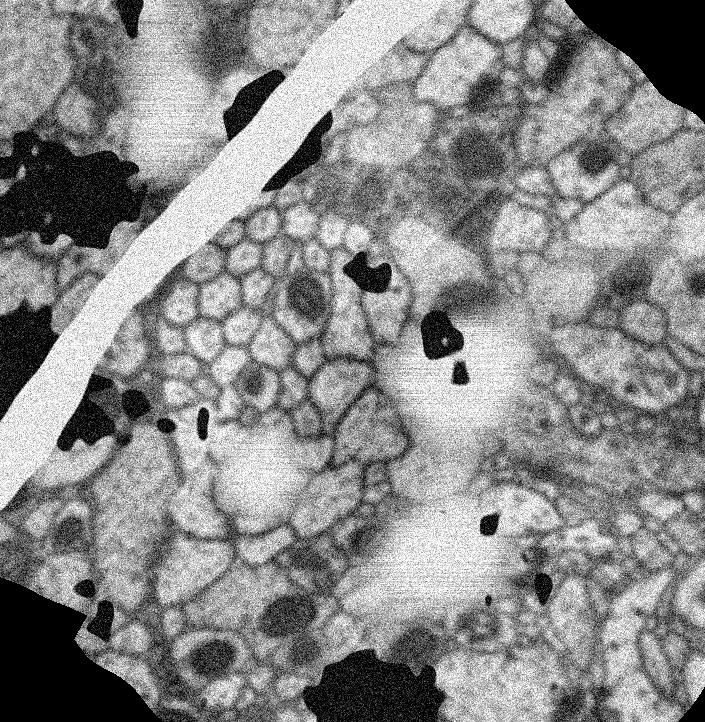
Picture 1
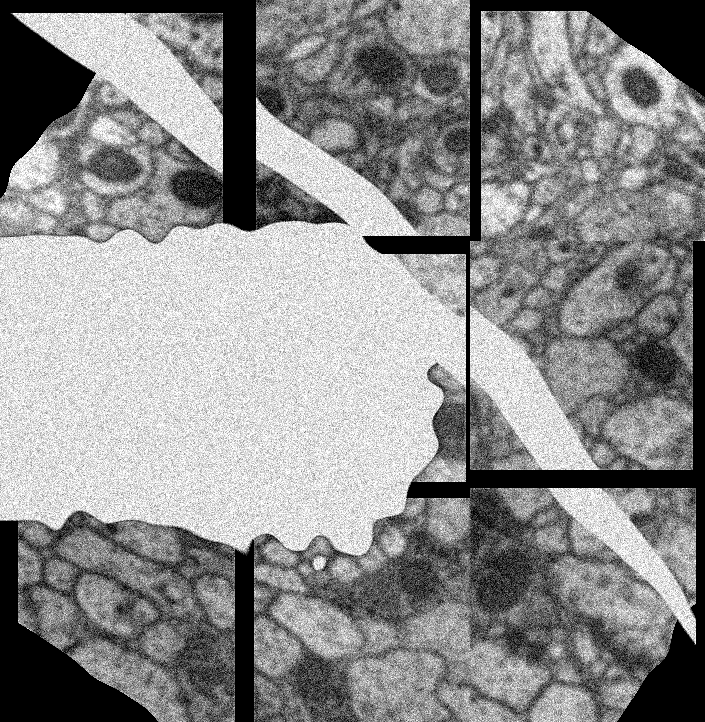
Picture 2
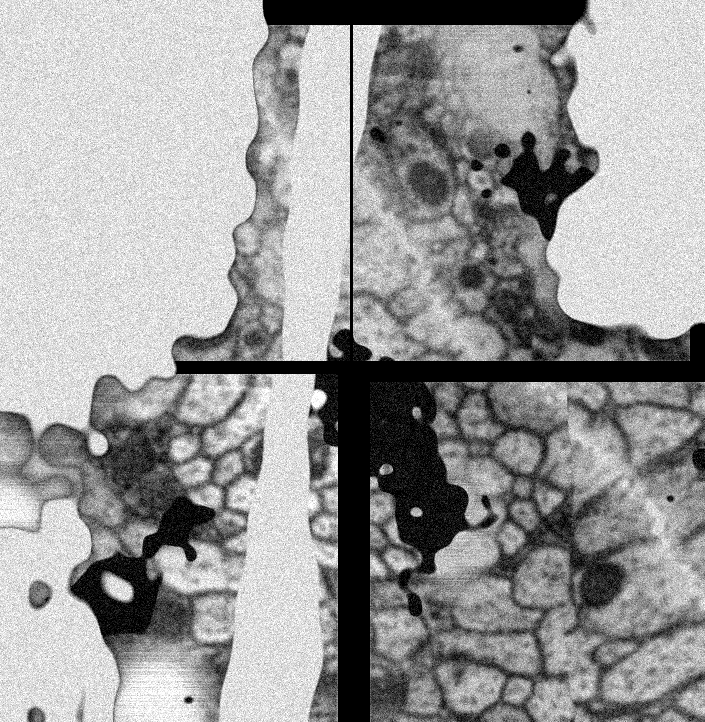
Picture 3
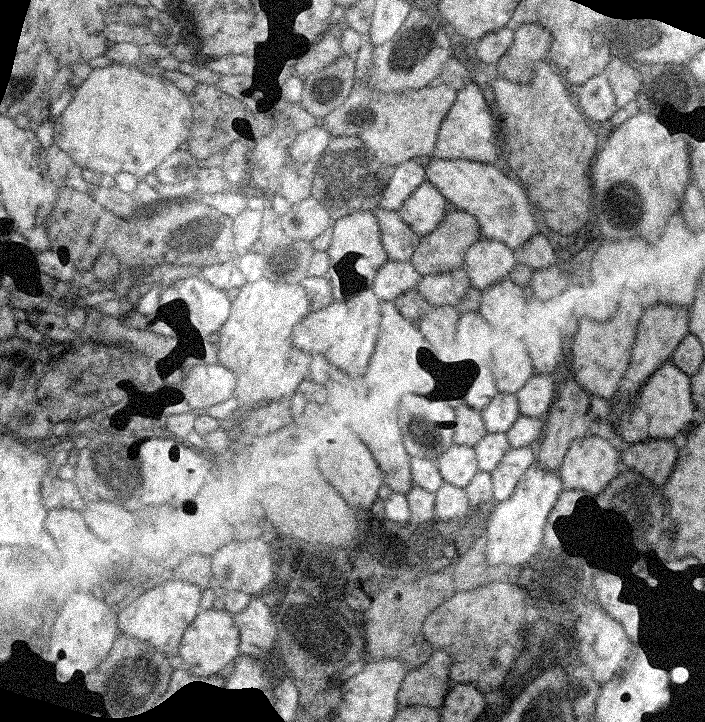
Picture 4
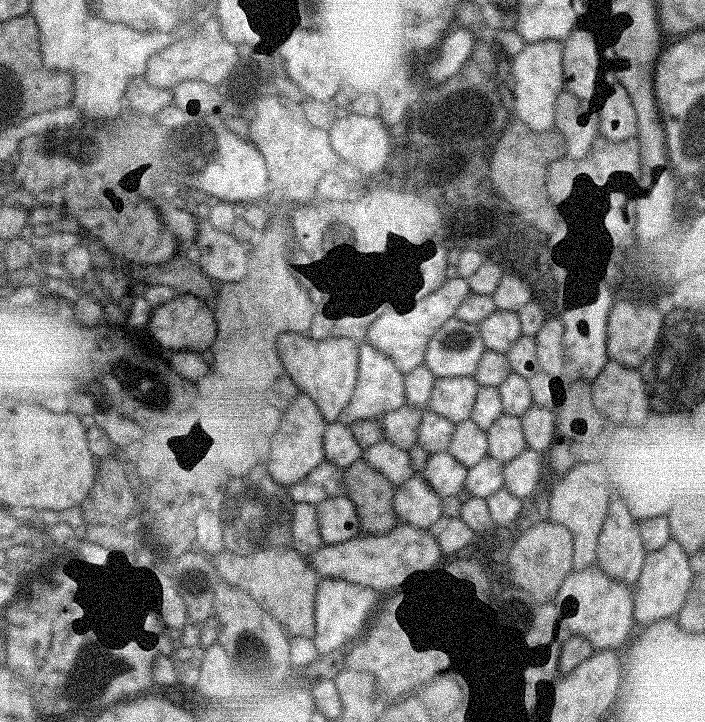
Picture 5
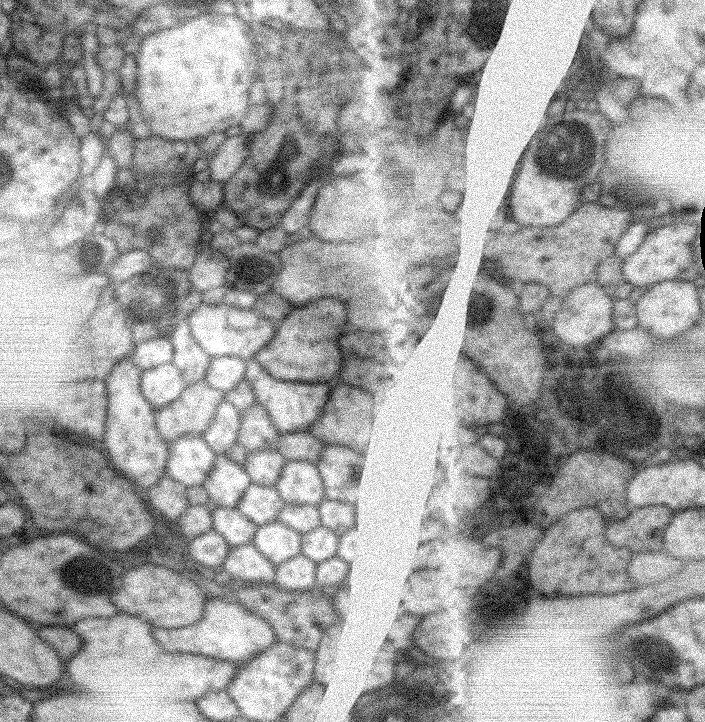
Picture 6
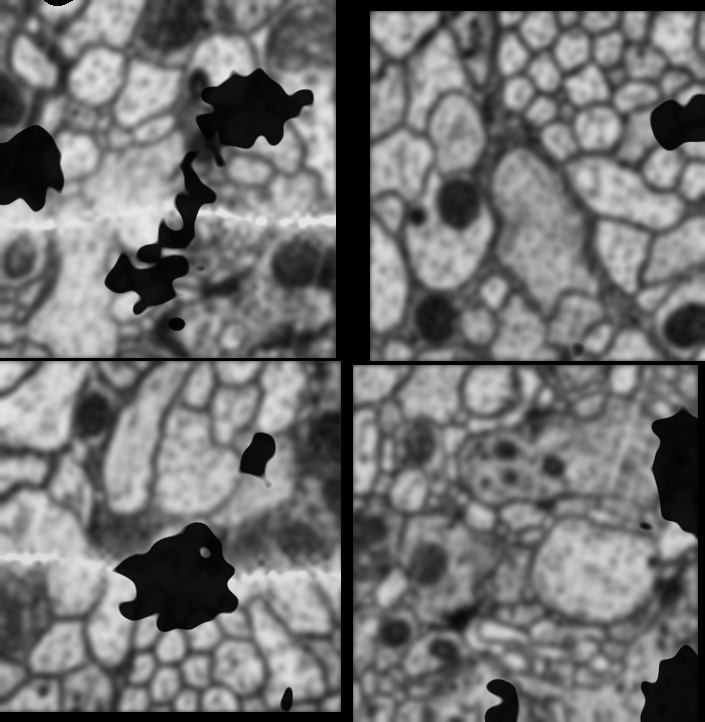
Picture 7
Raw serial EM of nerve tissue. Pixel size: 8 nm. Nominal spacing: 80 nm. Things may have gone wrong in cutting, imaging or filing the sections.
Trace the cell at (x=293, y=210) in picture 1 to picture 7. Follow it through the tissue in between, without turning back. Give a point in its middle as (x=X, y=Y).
(x=203, y=630)

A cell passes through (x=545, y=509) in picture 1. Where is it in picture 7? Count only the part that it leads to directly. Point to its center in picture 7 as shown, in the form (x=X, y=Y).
(x=488, y=388)

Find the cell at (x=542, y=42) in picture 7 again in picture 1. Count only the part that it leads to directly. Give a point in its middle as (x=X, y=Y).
(x=218, y=297)

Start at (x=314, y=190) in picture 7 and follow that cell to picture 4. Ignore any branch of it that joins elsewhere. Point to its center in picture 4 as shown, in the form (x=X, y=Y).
(x=61, y=493)

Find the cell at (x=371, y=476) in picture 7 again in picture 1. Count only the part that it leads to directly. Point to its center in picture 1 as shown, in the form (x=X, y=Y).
(x=328, y=495)

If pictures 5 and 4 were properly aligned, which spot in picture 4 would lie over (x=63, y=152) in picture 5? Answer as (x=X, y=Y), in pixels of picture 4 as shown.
(x=9, y=406)

